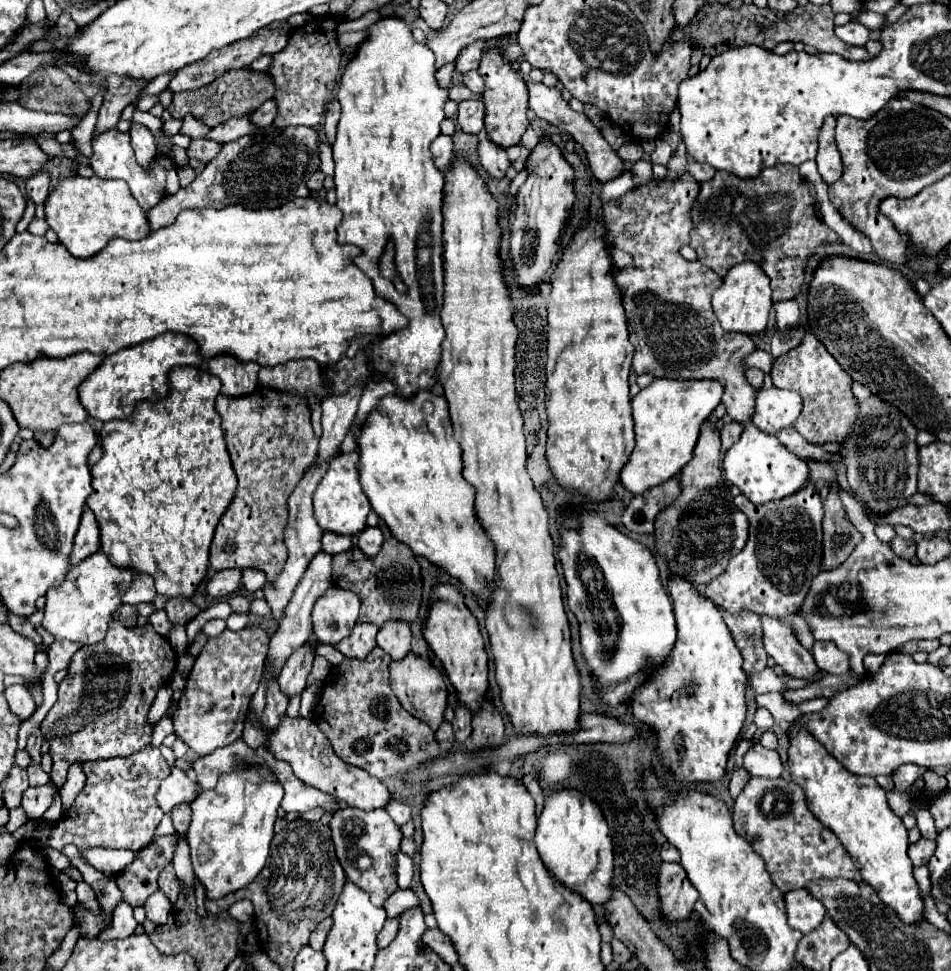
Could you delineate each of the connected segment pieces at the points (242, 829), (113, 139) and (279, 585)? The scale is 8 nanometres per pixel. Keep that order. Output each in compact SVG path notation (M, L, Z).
M238 763L230 773L218 777L218 785L202 791L192 803L188 845L194 873L206 887L206 897L218 899L246 887L264 867L274 837L274 821L282 801L282 785L266 765Z
M108 129L100 135L92 135L92 157L90 157L90 167L94 173L102 179L122 179L128 183L132 197L138 201L138 205L148 211L148 207L154 207L166 197L166 169L154 161L150 169L144 169L136 163L134 151L130 147L128 133L120 133L118 129Z
M316 457L316 459L308 465L308 469L302 473L298 485L294 487L294 491L290 493L290 497L288 497L288 501L286 501L288 519L286 519L286 527L284 527L284 545L286 545L286 549L288 549L288 559L286 559L282 571L276 575L276 579L274 579L274 581L266 581L266 585L262 587L264 599L266 599L268 607L270 607L272 619L274 619L276 623L280 623L282 613L284 613L284 607L290 603L290 597L292 597L294 589L298 587L298 583L300 583L300 579L302 579L302 575L304 575L308 563L310 563L312 557L322 549L320 539L322 539L322 533L324 533L324 531L322 531L322 527L316 523L316 519L314 519L314 515L312 515L312 495L314 495L314 489L316 489L316 485L318 485L318 481L320 481L320 475L324 475L324 471L328 469L328 463L330 463L330 461L328 461L328 459L322 461L322 463L318 463L318 461L320 461L320 459Z

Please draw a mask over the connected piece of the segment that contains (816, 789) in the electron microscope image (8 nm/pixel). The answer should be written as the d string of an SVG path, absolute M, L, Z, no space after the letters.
M796 727L790 735L788 767L790 767L792 781L796 785L800 785L806 793L808 809L820 819L820 823L824 823L824 827L830 827L834 831L834 835L840 839L840 843L848 851L850 859L858 865L862 879L870 887L874 887L874 891L878 893L878 897L886 905L890 905L896 911L900 921L904 921L908 925L922 921L924 919L924 899L922 899L922 893L918 889L918 883L912 877L912 861L906 855L906 851L908 851L908 831L906 831L902 819L898 815L894 815L890 811L890 807L886 805L886 791L872 777L852 775L808 731L804 731L800 727Z

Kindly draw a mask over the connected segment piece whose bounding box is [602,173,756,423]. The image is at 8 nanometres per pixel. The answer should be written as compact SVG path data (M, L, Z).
M684 173L678 179L662 179L662 181L648 181L646 185L638 185L630 189L616 201L602 205L602 223L606 227L606 241L612 247L618 247L632 255L632 263L616 269L614 283L622 293L622 305L626 309L630 343L634 345L634 359L632 367L638 375L650 373L654 377L668 377L668 379L714 379L720 381L724 387L726 413L738 421L746 423L752 417L752 399L756 389L750 387L744 373L744 359L756 351L754 341L750 335L744 333L728 333L720 327L714 309L710 305L710 297L714 289L720 287L722 279L708 267L700 263L684 263L680 257L680 247L690 243L692 219L690 211L700 195L700 183L690 175Z

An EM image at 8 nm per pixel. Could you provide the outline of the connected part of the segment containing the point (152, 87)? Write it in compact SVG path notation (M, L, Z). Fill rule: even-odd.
M160 75L160 79L154 79L152 83L148 83L144 89L142 89L142 93L136 97L136 101L134 101L134 105L144 97L144 95L158 95L160 91L164 91L166 87L168 87L168 83L170 83L170 79L172 79L174 75Z

